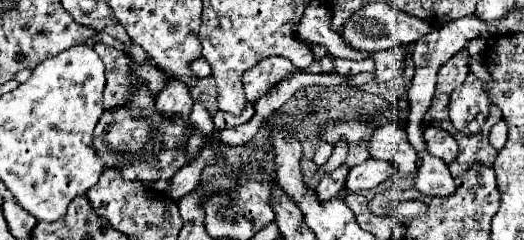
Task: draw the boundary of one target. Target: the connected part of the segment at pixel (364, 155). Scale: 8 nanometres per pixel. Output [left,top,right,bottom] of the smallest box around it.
[346,140,370,168]

